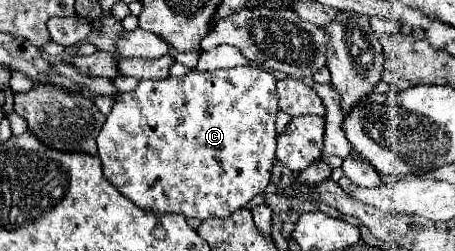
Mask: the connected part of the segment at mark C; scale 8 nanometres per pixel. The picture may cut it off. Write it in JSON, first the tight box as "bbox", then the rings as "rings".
{"bbox":[97,66,277,218],"rings":[[[235,66],[229,70],[213,70],[213,72],[189,72],[181,78],[165,78],[165,80],[141,80],[139,86],[133,92],[125,92],[119,96],[119,100],[113,104],[111,114],[107,116],[107,122],[103,124],[99,136],[97,136],[97,156],[103,164],[105,178],[115,184],[123,196],[133,200],[141,208],[149,208],[155,214],[183,214],[185,218],[227,218],[237,208],[243,208],[253,196],[265,192],[269,180],[271,180],[271,168],[275,158],[275,118],[277,118],[277,94],[275,94],[275,76],[261,68],[261,66]]]}

